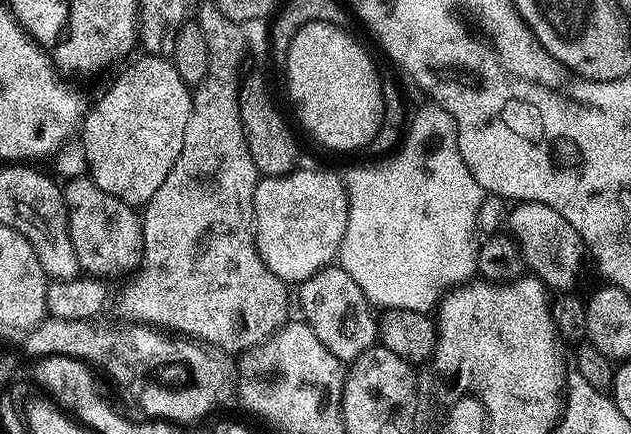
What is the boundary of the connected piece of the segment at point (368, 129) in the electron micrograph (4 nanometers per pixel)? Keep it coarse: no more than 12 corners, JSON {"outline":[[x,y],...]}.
{"outline":[[345,28],[292,39],[290,97],[326,149],[376,135],[380,72]]}

